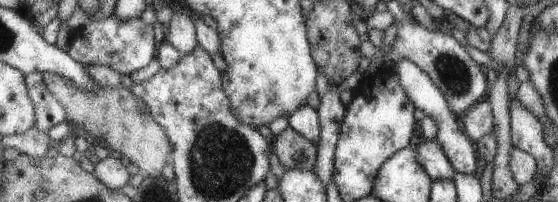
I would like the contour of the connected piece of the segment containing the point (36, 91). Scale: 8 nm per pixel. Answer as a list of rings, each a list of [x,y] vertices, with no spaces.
[[[26,73],[25,83],[30,99],[34,104],[35,120],[33,127],[40,131],[47,131],[57,123],[66,120],[64,108],[49,92],[41,73]]]

